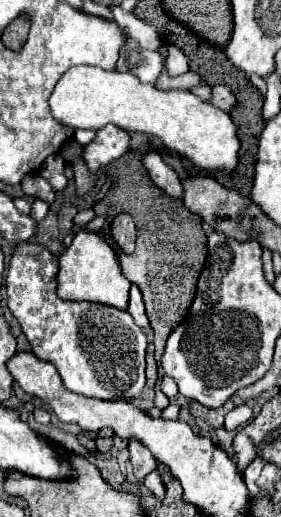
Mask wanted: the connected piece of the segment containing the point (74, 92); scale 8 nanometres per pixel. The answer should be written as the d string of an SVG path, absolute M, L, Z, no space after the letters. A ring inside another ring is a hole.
M81 65L69 69L61 81L57 83L49 107L53 111L53 117L71 129L101 129L107 123L119 125L125 131L139 131L145 135L157 137L165 149L175 151L183 157L189 157L195 165L207 171L227 171L233 173L239 161L239 139L237 129L229 117L229 113L223 113L221 109L215 109L211 101L203 101L195 97L191 91L185 89L157 89L151 83L141 83L133 73L121 73L121 71L103 71L99 67Z

